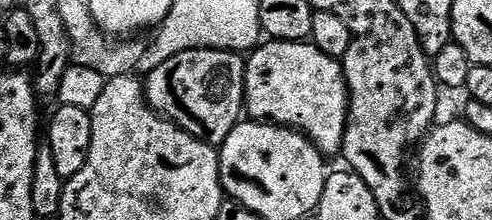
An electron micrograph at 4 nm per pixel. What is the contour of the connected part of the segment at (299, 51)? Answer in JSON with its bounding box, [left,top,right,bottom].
[243,40,349,156]

